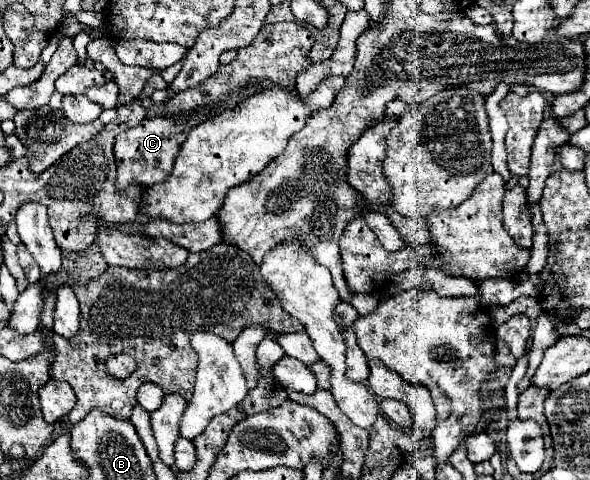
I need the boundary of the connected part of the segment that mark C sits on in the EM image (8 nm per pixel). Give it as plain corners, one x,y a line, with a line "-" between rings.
155,117
155,119
145,119
141,125
119,133
115,137
115,161
117,161
117,187
115,189
123,191
133,183
149,187
149,185
157,185
165,181
171,175
173,161
177,157
183,123
189,123
189,119
185,121
185,119

